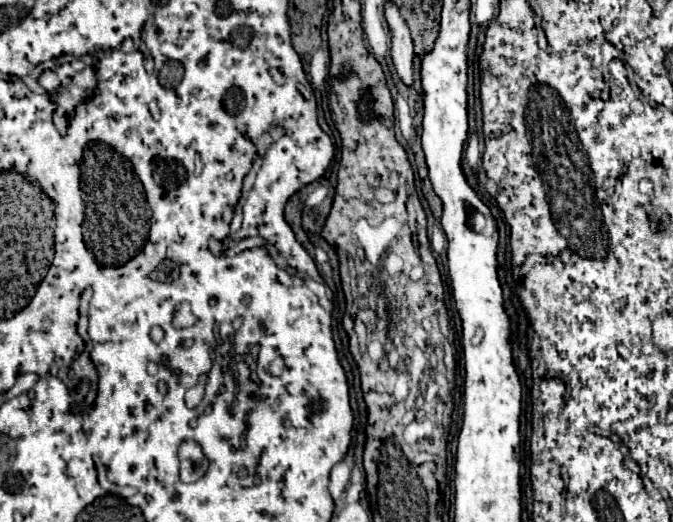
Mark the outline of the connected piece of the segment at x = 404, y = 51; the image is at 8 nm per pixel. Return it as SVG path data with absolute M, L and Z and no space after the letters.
M386 2L386 20L390 24L390 32L392 32L392 60L396 66L398 76L402 78L402 82L406 86L412 86L412 60L414 60L414 50L412 50L412 38L410 38L410 30L404 22L404 18L400 16L398 8L392 6L390 2Z

